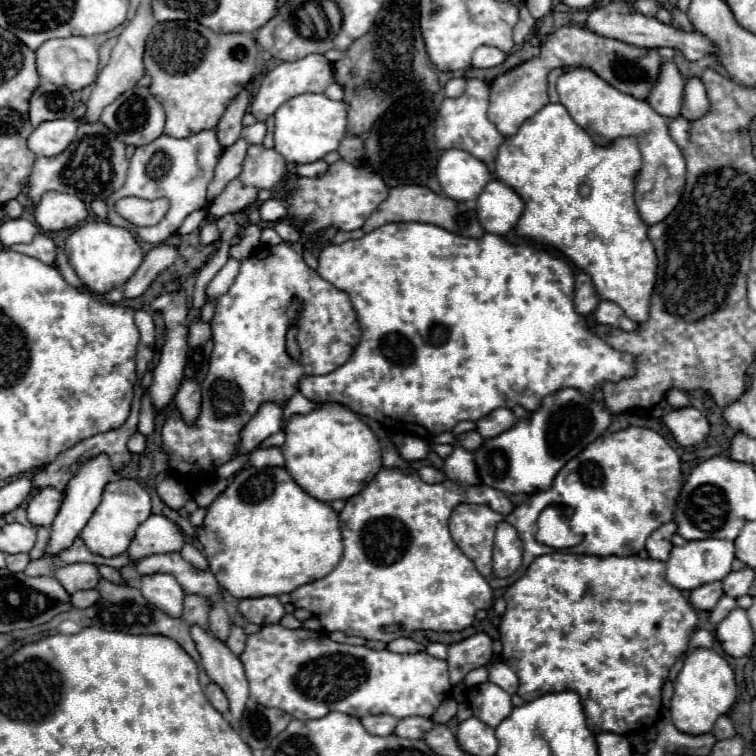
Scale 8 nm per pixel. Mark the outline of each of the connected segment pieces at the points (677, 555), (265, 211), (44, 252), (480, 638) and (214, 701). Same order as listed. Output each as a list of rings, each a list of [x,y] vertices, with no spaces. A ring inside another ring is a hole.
[[[690,540],[684,546],[674,546],[670,558],[666,560],[666,580],[678,590],[694,590],[702,584],[722,580],[732,570],[734,560],[734,542],[730,540]]]
[[[270,198],[260,206],[260,216],[266,222],[276,222],[280,218],[286,218],[286,210],[288,210],[288,206],[282,200]]]
[[[38,232],[30,244],[22,244],[22,252],[28,254],[28,256],[34,256],[34,258],[46,262],[46,264],[54,264],[56,244],[52,242],[52,238]]]
[[[478,632],[458,644],[448,646],[448,668],[450,682],[456,686],[466,672],[486,666],[492,660],[492,638],[484,632]]]
[[[210,682],[210,684],[204,688],[204,694],[208,696],[210,704],[212,704],[218,712],[222,712],[222,714],[226,714],[226,712],[228,712],[228,700],[226,700],[224,692],[222,692],[214,682]]]

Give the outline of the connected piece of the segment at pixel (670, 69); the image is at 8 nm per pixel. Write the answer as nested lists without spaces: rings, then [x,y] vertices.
[[[664,62],[658,84],[654,84],[654,92],[650,92],[648,104],[664,118],[678,118],[684,98],[684,84],[686,80],[678,68],[672,62]]]

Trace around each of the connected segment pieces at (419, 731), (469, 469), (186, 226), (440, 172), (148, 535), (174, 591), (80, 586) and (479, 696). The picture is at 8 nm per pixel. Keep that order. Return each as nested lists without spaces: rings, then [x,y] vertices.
[[[420,716],[404,718],[398,722],[394,734],[402,736],[402,738],[424,738],[432,726],[434,726],[434,722],[430,718],[420,718]]]
[[[454,446],[452,454],[444,460],[444,474],[446,474],[446,478],[450,478],[452,482],[462,484],[462,486],[474,486],[480,482],[480,478],[476,474],[474,454],[462,446]]]
[[[204,206],[204,208],[200,208],[200,210],[194,210],[186,220],[184,220],[184,224],[182,224],[182,228],[178,230],[180,234],[190,234],[190,232],[194,232],[196,228],[200,228],[200,224],[202,224],[202,220],[204,220],[204,216],[206,216],[206,208],[208,206]]]
[[[450,148],[444,150],[438,160],[436,178],[448,198],[476,200],[482,188],[490,182],[490,172],[478,158],[464,150]]]
[[[152,514],[146,522],[138,526],[132,544],[128,546],[128,558],[132,562],[138,562],[154,554],[180,552],[182,546],[184,546],[184,536],[180,528],[170,518]]]
[[[152,574],[152,576],[142,576],[140,580],[140,590],[142,596],[162,610],[164,614],[178,618],[182,614],[182,600],[184,600],[184,590],[176,582],[174,576],[170,574]]]
[[[68,564],[56,570],[54,574],[58,578],[58,582],[66,588],[68,594],[78,592],[78,590],[88,590],[88,588],[96,588],[100,576],[98,576],[98,568],[94,564]]]
[[[492,682],[468,688],[468,702],[474,716],[492,728],[496,728],[512,712],[510,694]]]

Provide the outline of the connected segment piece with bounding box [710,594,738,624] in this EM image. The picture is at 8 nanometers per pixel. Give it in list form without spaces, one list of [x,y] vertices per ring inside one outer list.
[[[722,596],[720,600],[718,600],[718,604],[716,604],[716,608],[710,612],[710,622],[714,622],[714,624],[718,624],[718,622],[722,622],[734,608],[736,608],[738,604],[736,604],[736,598],[732,598],[732,596]]]

